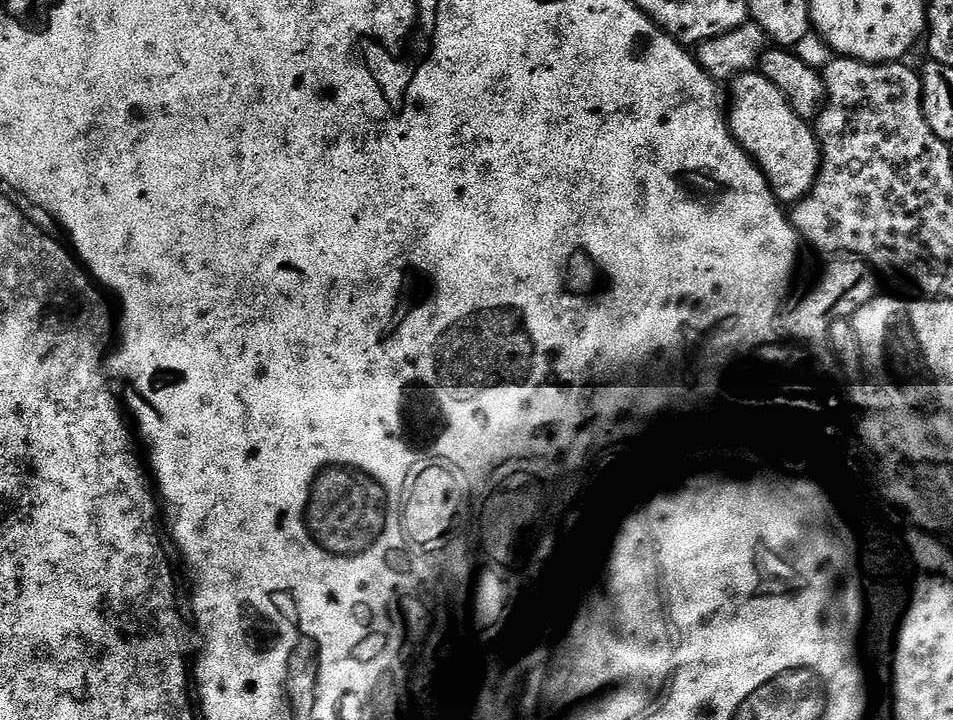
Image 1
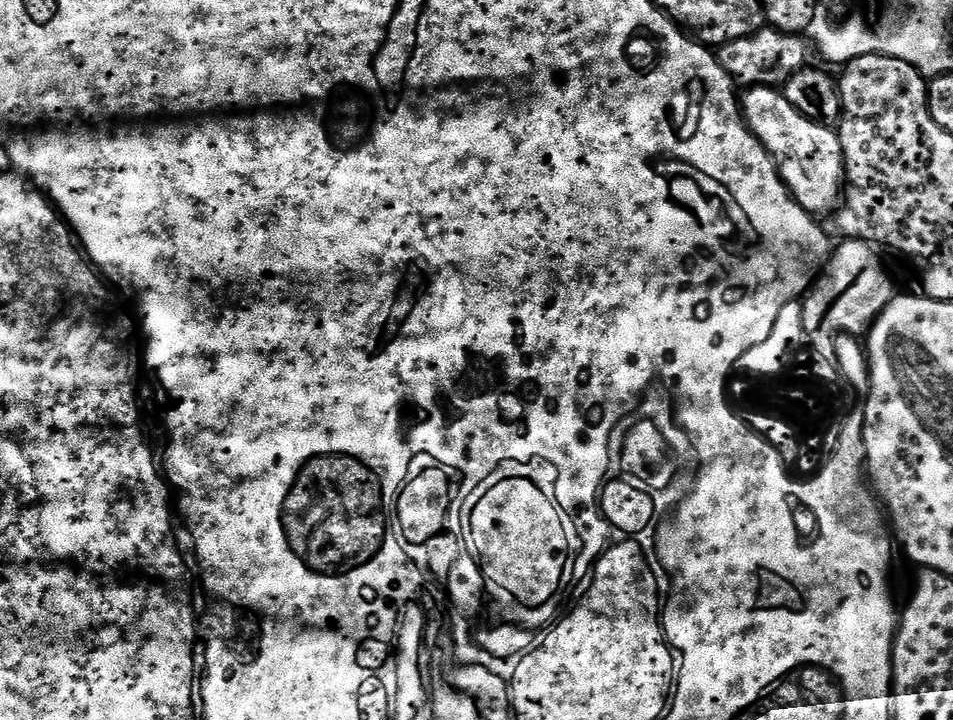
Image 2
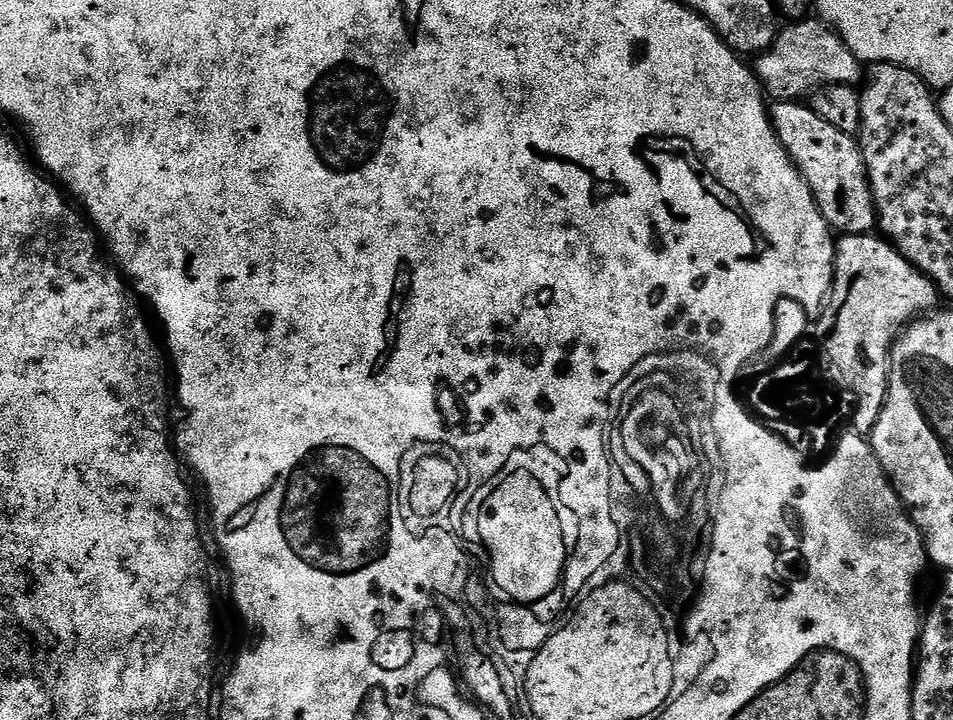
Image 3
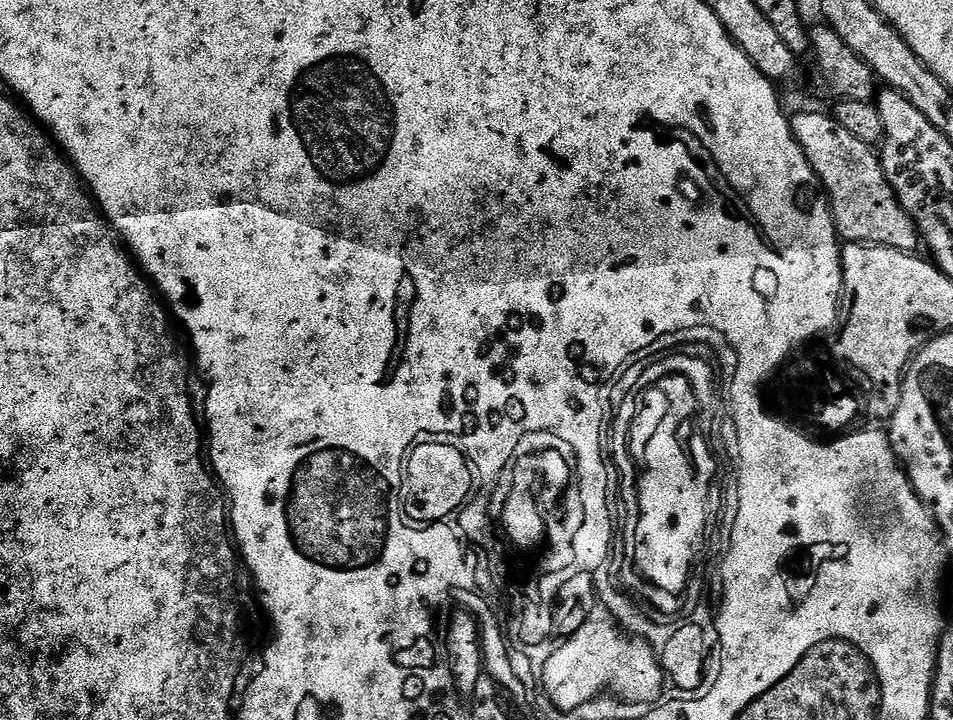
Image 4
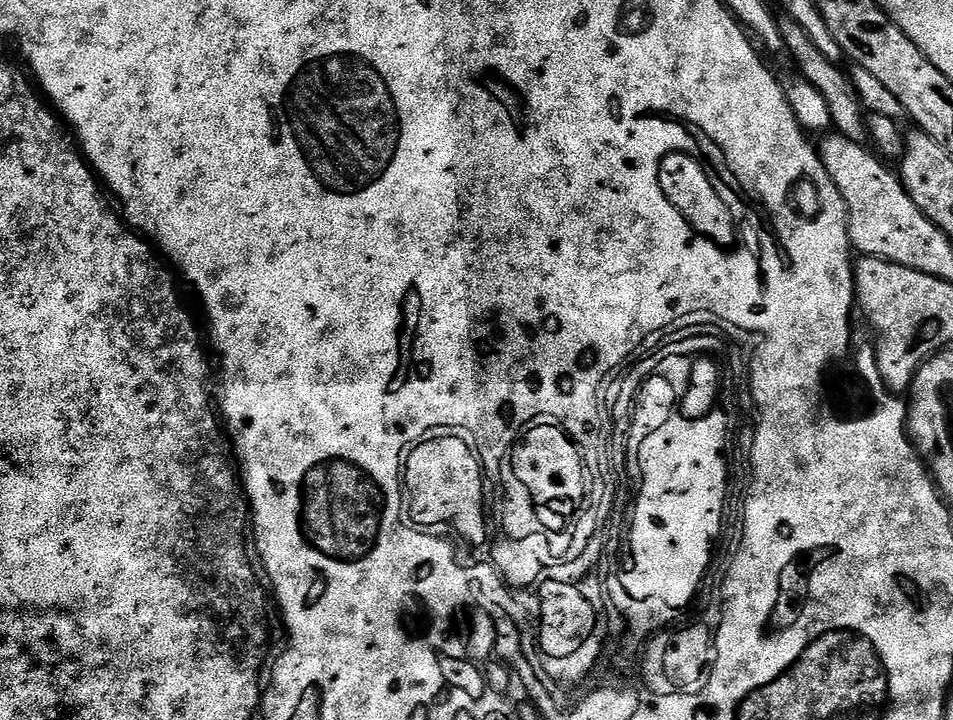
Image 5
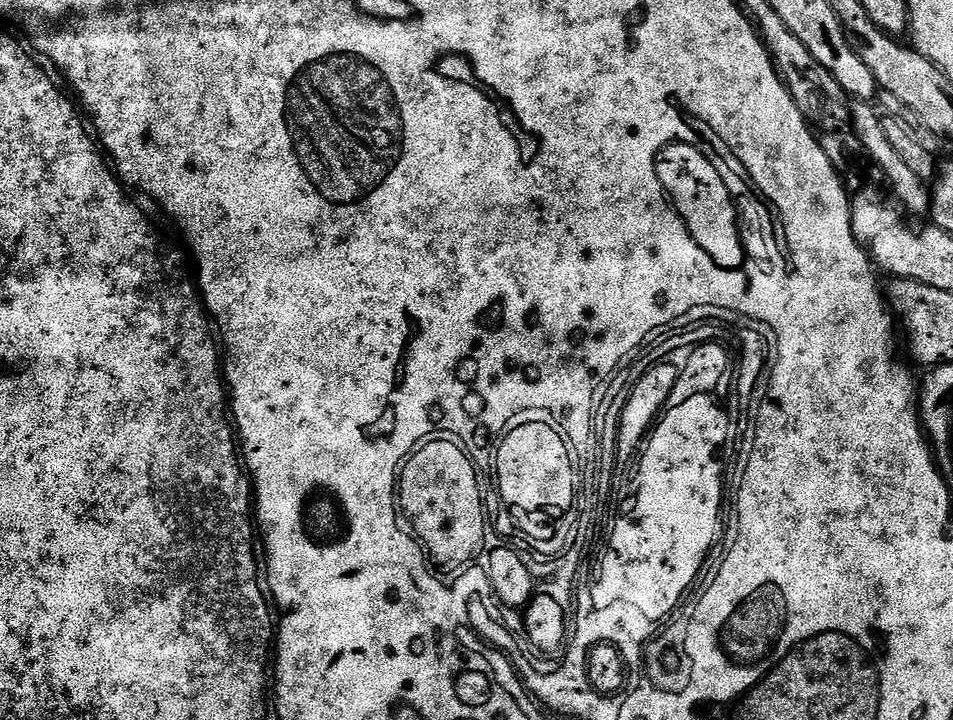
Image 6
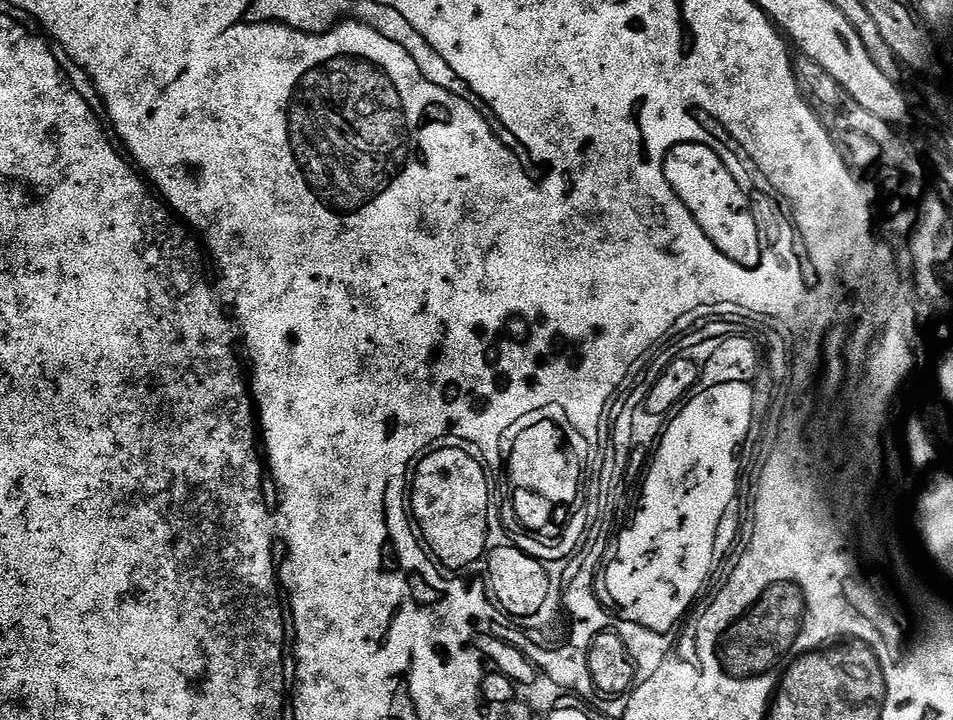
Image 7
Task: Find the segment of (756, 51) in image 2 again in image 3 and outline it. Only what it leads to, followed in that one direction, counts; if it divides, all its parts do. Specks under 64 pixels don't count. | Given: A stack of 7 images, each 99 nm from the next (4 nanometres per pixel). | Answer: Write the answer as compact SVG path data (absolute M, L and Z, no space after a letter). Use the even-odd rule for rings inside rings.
M800 18L795 22L788 22L785 28L783 25L777 31L772 47L755 57L756 79L773 101L799 101L807 97L809 92L827 84L856 86L861 83L865 75L865 65L850 50L850 46L842 42L835 28L831 28L819 18L808 19Z

